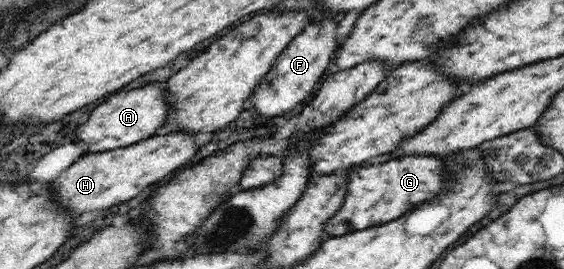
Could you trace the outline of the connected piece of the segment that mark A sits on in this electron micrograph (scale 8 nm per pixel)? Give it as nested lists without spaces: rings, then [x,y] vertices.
[[[158,82],[144,90],[132,90],[126,96],[124,94],[110,96],[104,104],[92,110],[90,120],[76,130],[78,140],[88,144],[88,152],[104,152],[120,146],[130,146],[154,136],[155,130],[162,127],[166,114],[170,112],[170,107],[164,99],[166,94],[164,88],[166,88],[166,82]]]

